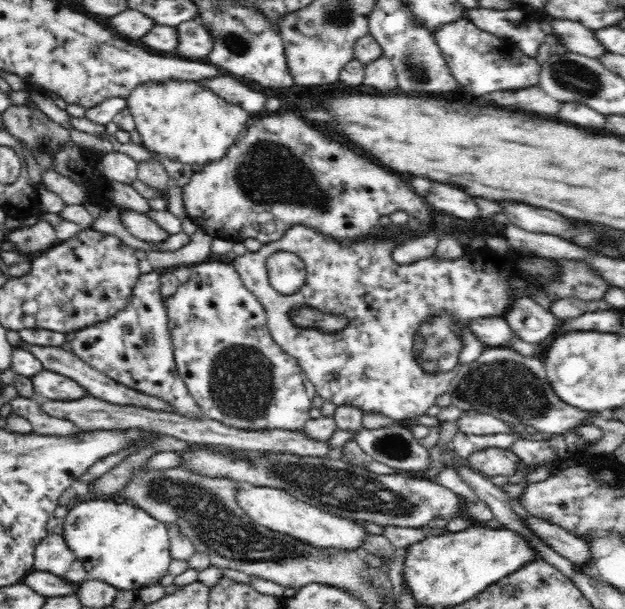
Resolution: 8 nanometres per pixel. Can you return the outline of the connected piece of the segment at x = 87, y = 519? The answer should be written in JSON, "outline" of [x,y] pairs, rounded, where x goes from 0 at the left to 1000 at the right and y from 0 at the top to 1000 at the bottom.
{"outline":[[[163,819],[136,821],[110,837],[107,847],[96,857],[101,862],[98,878],[106,897],[117,906],[120,916],[133,924],[141,947],[150,952],[166,954],[189,969],[224,969],[256,957],[256,951],[269,941],[269,928],[275,918],[269,865],[214,828]]]}

